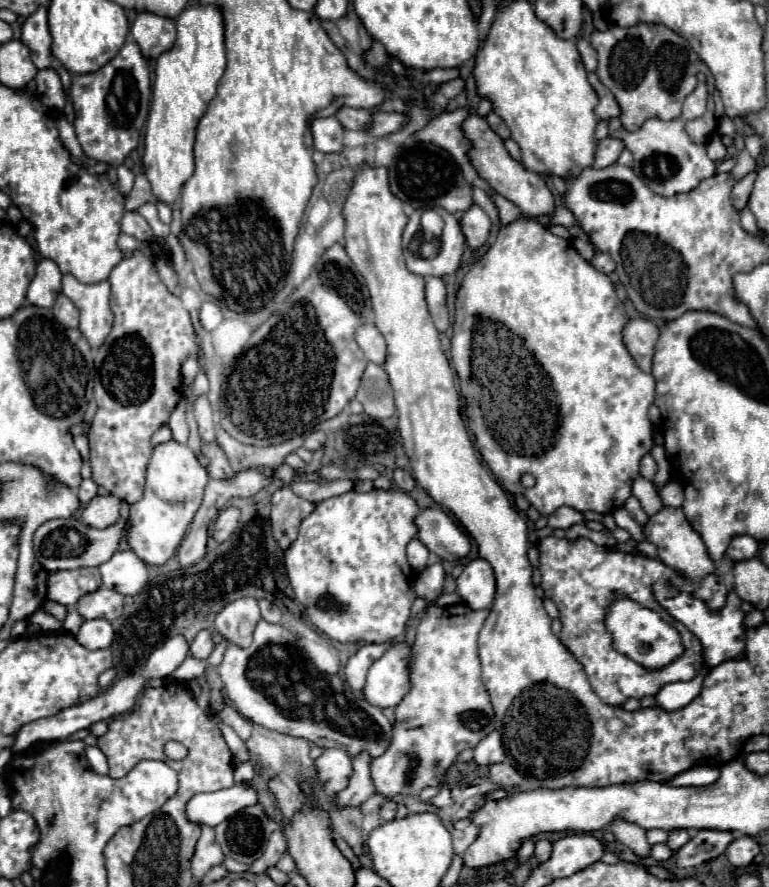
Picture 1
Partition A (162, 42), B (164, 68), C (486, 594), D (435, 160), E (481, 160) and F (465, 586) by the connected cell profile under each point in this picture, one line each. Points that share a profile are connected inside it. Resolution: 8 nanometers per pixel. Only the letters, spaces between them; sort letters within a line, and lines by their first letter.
A
B
C F
D
E

